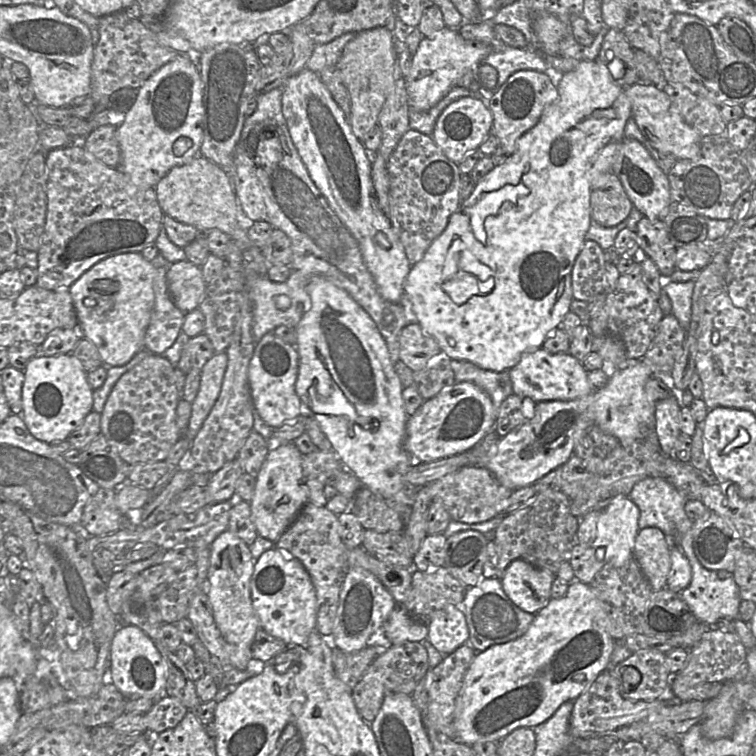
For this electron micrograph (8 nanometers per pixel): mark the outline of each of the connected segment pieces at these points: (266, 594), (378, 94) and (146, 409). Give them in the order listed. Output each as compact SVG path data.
M276 547L265 551L255 560L250 590L253 608L260 629L285 643L308 647L309 635L316 629L317 599L315 587L303 564Z
M384 26L356 33L344 47L337 63L351 100L348 122L354 135L361 142L378 124L380 112L394 85L397 58L393 45L393 32Z
M149 355L113 387L101 413L101 433L129 465L164 461L183 436L176 420L179 401L175 367L163 355Z

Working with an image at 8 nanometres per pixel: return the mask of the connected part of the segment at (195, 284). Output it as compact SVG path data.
M180 261L168 266L166 278L175 305L184 313L198 308L206 290L201 267L189 261Z

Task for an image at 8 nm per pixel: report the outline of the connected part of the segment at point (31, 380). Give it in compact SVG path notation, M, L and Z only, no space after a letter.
M72 354L56 356L36 356L32 358L24 370L22 387L21 417L30 433L45 443L63 441L84 422L86 416L93 411L93 389L87 380L87 372L79 360Z

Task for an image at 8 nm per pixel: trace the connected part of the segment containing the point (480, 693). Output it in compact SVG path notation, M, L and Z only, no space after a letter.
M573 580L568 584L565 596L550 599L547 605L535 614L524 635L476 653L456 699L456 738L451 739L469 746L478 741L498 743L517 728L534 728L545 722L562 703L574 701L601 672L609 668L615 643L606 630L605 605L589 584Z

